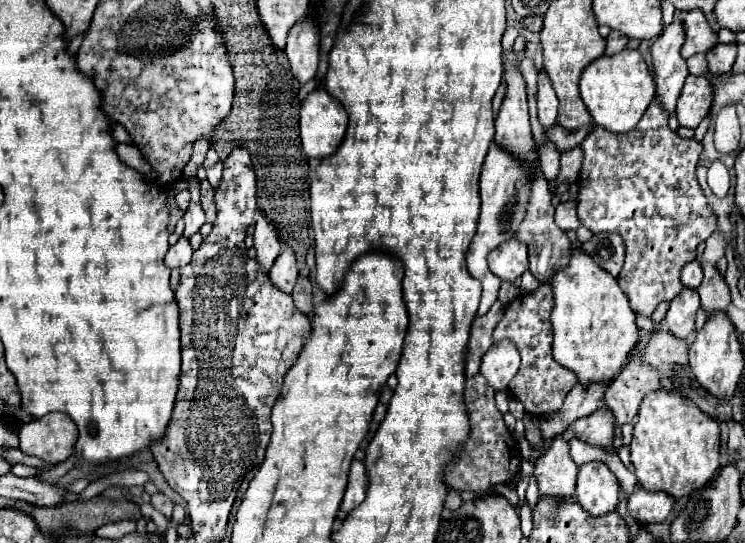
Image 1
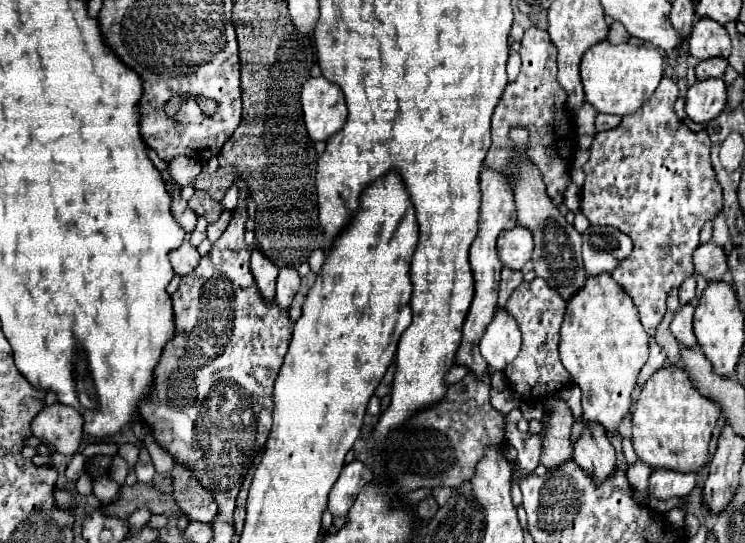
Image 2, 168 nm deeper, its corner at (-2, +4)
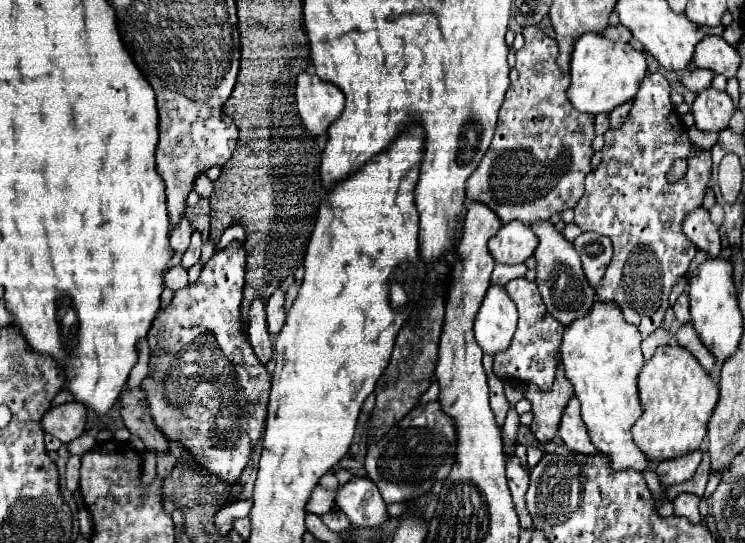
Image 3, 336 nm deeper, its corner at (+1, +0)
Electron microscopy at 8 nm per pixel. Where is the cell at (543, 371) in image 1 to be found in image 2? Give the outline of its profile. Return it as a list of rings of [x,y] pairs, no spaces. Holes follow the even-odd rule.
[[[535,278],[533,282],[521,282],[507,300],[507,312],[517,320],[523,334],[523,346],[519,356],[503,370],[507,384],[517,392],[527,404],[541,404],[547,392],[559,392],[569,384],[569,372],[559,360],[559,328],[565,316],[565,300],[545,284],[545,280]]]

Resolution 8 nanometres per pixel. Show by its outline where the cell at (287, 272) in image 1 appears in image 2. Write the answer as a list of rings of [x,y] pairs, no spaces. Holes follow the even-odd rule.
[[[281,268],[277,276],[277,296],[275,296],[275,302],[279,308],[287,310],[291,306],[291,300],[299,290],[299,280],[301,278],[295,268]]]

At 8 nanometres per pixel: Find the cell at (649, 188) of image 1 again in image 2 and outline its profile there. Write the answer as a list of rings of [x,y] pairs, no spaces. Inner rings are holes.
[[[663,76],[659,88],[651,100],[635,112],[635,116],[623,116],[621,124],[613,130],[597,132],[591,144],[591,158],[583,166],[585,184],[581,188],[581,212],[591,224],[605,224],[625,232],[633,240],[633,252],[611,272],[613,280],[631,296],[641,314],[641,324],[647,332],[655,330],[663,320],[667,306],[665,298],[669,290],[679,288],[693,270],[693,250],[699,246],[699,230],[707,220],[713,220],[723,208],[721,186],[715,178],[709,158],[709,134],[705,130],[691,132],[675,114],[677,84]]]

